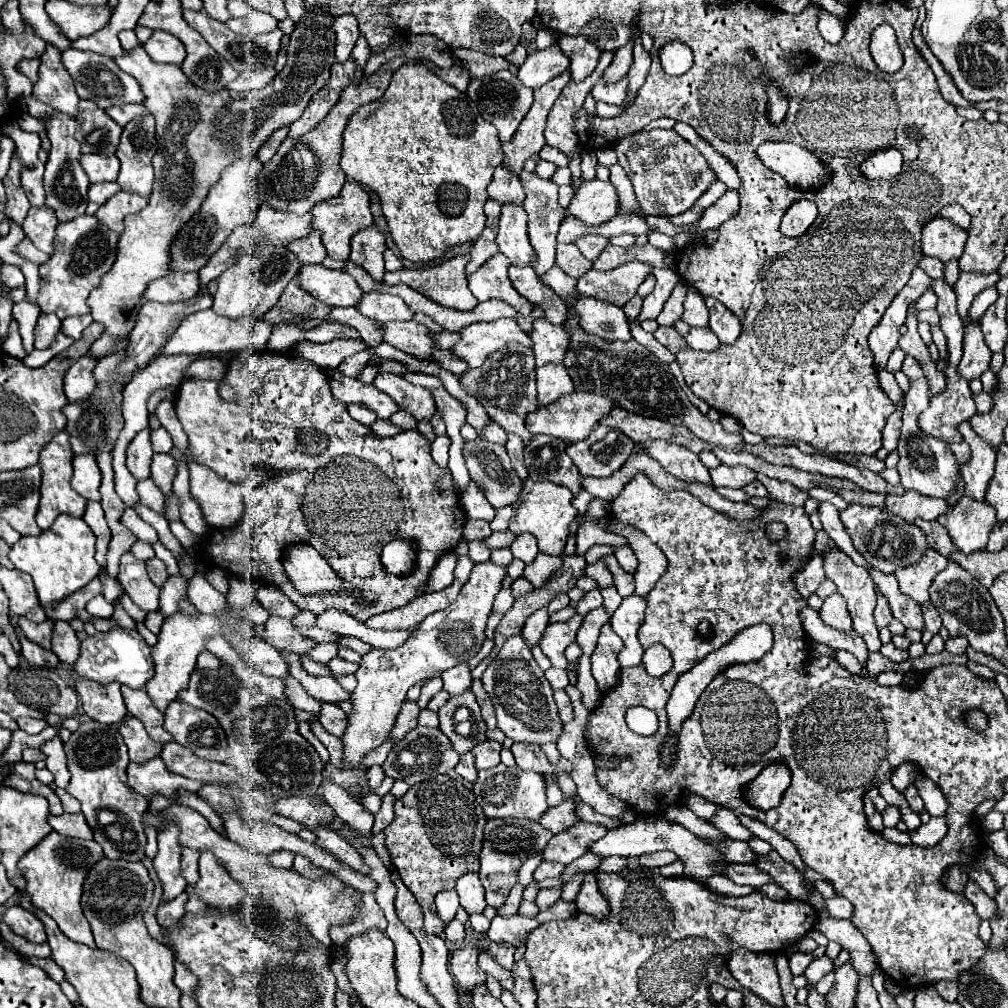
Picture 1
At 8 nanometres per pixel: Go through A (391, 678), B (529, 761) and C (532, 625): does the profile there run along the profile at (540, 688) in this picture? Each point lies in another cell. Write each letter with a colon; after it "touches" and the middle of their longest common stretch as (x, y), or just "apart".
A: apart
B: touches (528, 742)
C: touches (525, 640)

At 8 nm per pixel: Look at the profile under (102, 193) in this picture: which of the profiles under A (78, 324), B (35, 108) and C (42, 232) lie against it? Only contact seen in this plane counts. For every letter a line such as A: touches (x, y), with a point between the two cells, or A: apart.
A: apart
B: touches (87, 198)
C: apart

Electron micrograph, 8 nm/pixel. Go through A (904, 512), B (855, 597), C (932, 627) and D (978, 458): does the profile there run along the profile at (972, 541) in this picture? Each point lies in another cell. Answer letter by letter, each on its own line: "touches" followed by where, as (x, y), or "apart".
A: touches (943, 513)
B: apart
C: apart
D: touches (973, 498)

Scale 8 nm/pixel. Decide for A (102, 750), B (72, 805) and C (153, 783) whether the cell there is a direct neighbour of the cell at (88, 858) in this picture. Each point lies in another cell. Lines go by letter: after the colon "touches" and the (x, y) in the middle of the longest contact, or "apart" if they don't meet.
A: touches (100, 846)
B: apart
C: apart

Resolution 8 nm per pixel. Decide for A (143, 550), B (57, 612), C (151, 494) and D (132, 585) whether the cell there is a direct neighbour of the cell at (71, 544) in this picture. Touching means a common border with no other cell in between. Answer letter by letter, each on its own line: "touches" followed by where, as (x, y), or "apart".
A: apart
B: touches (71, 594)
C: apart
D: apart

